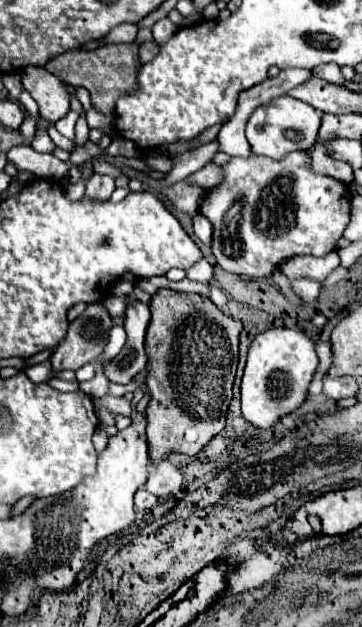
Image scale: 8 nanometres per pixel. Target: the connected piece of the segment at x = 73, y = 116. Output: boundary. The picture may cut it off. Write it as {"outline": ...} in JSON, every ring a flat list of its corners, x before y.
{"outline":[[70,110,70,112,68,112,64,118,60,118,54,126,56,126,56,130,58,130,62,136,74,140,74,124,76,124,76,120,78,120,78,112]]}

